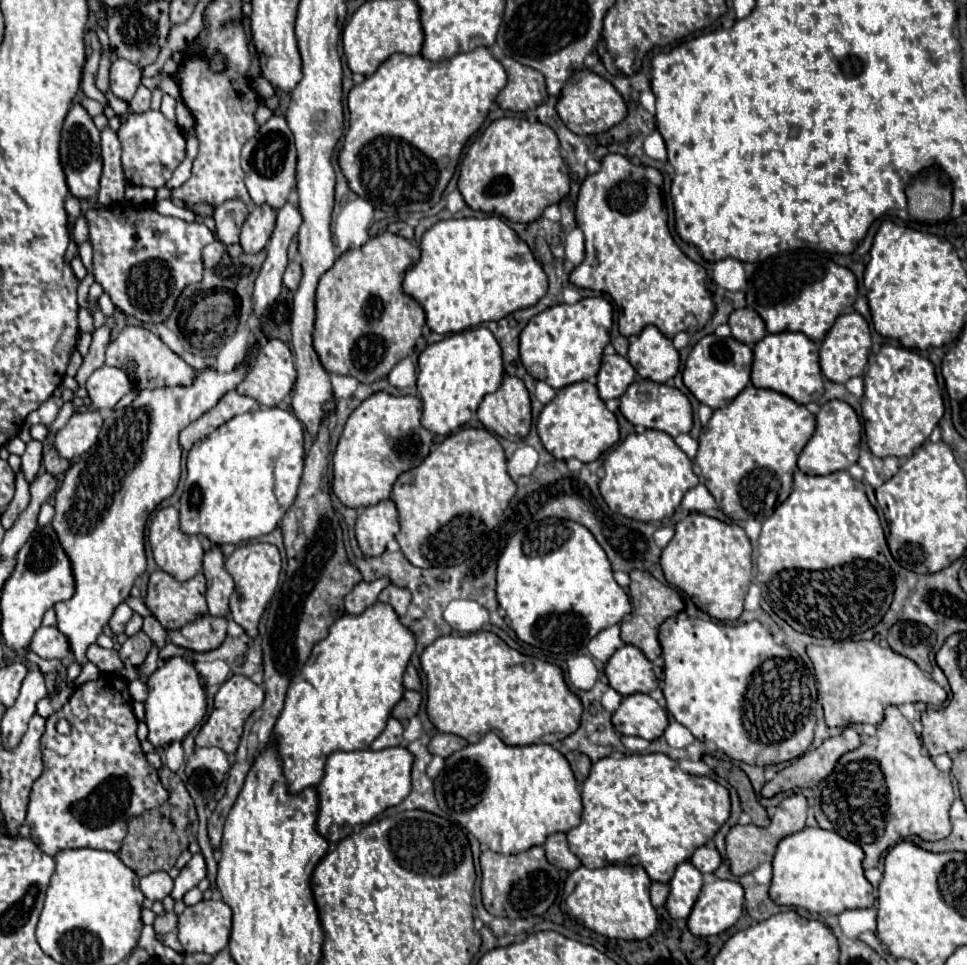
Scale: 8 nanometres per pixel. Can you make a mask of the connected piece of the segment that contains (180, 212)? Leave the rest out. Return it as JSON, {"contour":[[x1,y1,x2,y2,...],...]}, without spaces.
{"contour":[[170,199,159,200,153,204,154,209,163,215,173,216,181,218,186,222,193,222,195,220,195,214,185,206,179,206,172,202]]}

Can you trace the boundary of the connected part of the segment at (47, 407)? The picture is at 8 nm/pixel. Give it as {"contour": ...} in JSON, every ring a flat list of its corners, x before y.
{"contour":[[51,396,47,402,43,402,43,404,41,404,41,408,39,408,39,410,35,410,27,416,25,423,29,426,33,426,41,422,43,426,47,426,47,428,49,428,49,426,53,424,53,420,57,418,57,414,59,414,61,406,63,406,63,400,61,400,61,398]]}

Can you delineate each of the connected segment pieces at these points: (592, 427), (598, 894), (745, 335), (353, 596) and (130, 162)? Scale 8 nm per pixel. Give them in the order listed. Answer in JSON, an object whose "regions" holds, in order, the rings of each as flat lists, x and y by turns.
{"regions":[[[577,382,561,388,557,396,541,410,537,420,537,434,545,450,555,458,577,458,581,462,593,462,619,440,619,424,615,414,605,408,603,400,599,400,595,384]],[[609,864,597,870,579,866,565,882,563,911,579,924,607,938,643,940,657,928,657,914,649,900,649,884,651,880,641,866]],[[751,308,735,310,729,316,729,328,731,328,731,334,733,334,735,340,749,344,749,346,759,342,767,334,761,316]],[[379,578,373,582,359,582,353,592,345,596,345,612,351,616,359,616,363,610,373,606,377,602,377,596,383,588,389,586,387,578]],[[149,110,143,114,129,114,119,128,119,140,123,146,123,172,125,178,131,184,137,186,149,186,149,188,161,188,165,186,175,168,185,158,185,138,179,126,171,120,167,120,161,112]]]}

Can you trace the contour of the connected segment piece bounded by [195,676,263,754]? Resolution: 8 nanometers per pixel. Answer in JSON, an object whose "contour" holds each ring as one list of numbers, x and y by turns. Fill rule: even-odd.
{"contour":[[231,676,215,694,215,704,213,712,209,714,207,722,201,726,199,734,195,736,197,746,217,746,225,754,235,754,241,734,243,734,243,724,249,718,249,714,263,704,263,688,253,684,247,676]]}

